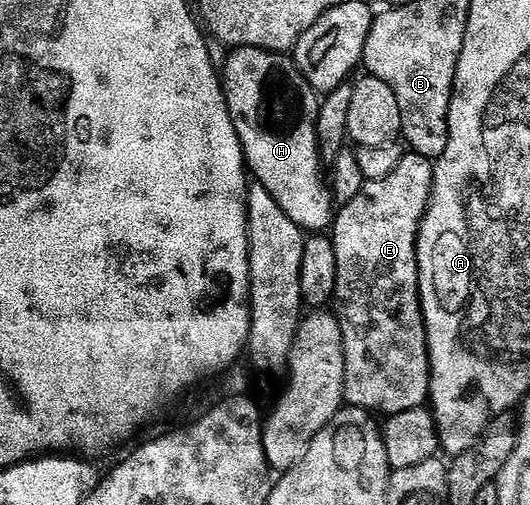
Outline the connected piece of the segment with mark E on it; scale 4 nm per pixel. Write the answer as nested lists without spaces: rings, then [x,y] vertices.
[[[410,151],[398,160],[398,165],[384,179],[366,181],[360,193],[347,205],[337,210],[332,226],[332,240],[336,251],[336,291],[333,304],[338,305],[336,316],[342,332],[344,363],[346,364],[346,382],[344,383],[344,401],[347,406],[365,409],[371,415],[393,415],[423,408],[430,396],[430,357],[426,352],[426,326],[422,320],[422,307],[418,300],[418,229],[422,225],[422,216],[430,204],[430,190],[434,186],[434,165],[431,158],[422,157]]]

